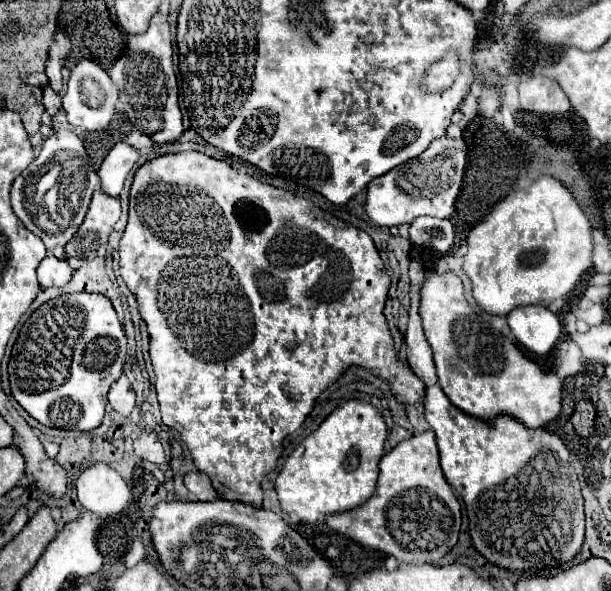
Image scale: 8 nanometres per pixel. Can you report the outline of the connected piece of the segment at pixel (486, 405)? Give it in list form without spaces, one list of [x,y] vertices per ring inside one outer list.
[[[428,274],[420,296],[420,316],[434,350],[438,380],[456,408],[484,422],[510,416],[532,430],[544,428],[558,418],[564,380],[553,371],[544,372],[506,336],[492,334],[490,324],[468,306],[462,280],[456,274]]]

